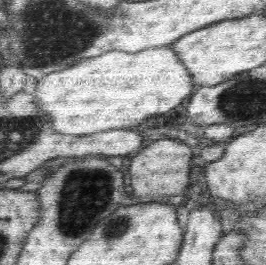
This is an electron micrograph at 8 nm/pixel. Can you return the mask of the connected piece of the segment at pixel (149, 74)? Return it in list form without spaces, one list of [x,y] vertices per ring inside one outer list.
[[[171,45],[150,47],[136,55],[110,51],[100,57],[86,59],[64,71],[38,77],[38,87],[34,89],[34,101],[40,111],[50,119],[50,125],[62,135],[88,135],[98,131],[120,128],[139,128],[152,115],[167,113],[171,109],[180,109],[186,97],[197,89],[189,71],[180,63]]]

